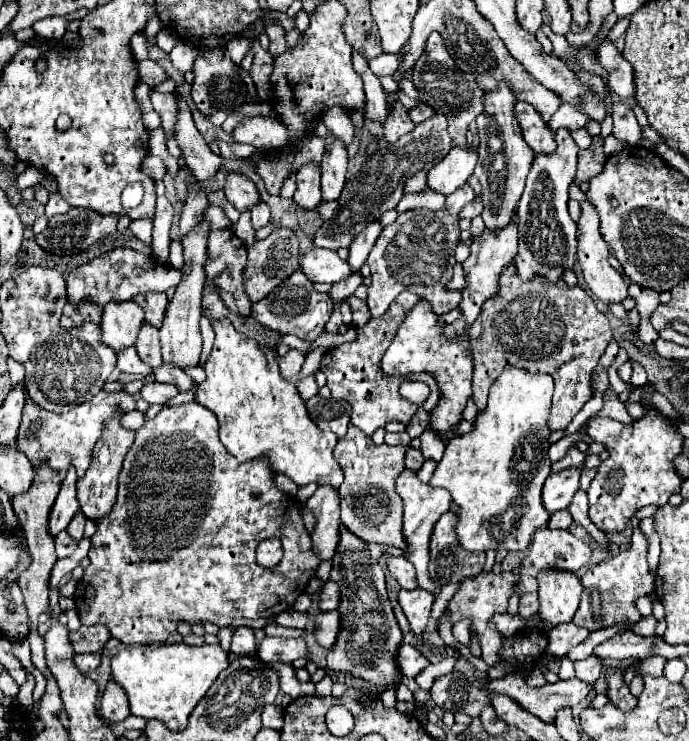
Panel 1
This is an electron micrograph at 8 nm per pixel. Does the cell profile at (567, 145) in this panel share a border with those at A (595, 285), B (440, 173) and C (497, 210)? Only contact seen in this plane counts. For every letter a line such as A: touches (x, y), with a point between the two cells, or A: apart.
A: touches (577, 241)
B: apart
C: touches (523, 188)

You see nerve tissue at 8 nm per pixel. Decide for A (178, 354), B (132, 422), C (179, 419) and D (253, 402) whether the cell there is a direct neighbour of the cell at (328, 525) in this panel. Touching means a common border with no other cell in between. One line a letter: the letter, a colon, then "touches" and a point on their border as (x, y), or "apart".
A: apart
B: apart
C: touches (311, 550)
D: touches (328, 486)

